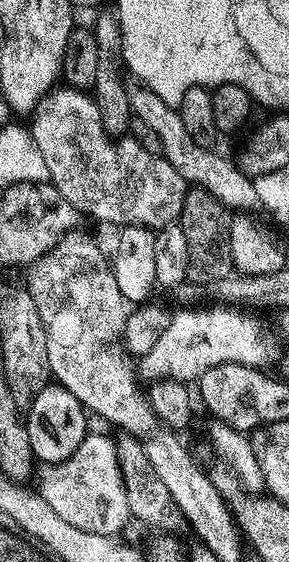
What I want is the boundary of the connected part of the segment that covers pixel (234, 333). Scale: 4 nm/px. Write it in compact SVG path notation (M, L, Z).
M220 304L212 307L214 310L201 310L202 308L181 308L170 317L169 323L163 328L163 336L155 340L151 352L140 355L139 374L145 377L146 383L158 382L161 378L176 378L193 384L201 379L207 368L215 368L215 364L243 364L244 366L260 367L261 357L265 354L265 346L261 343L261 330L257 322L248 313L237 308L226 308Z

